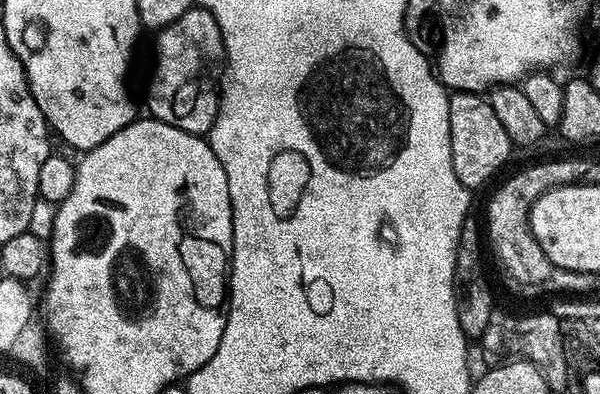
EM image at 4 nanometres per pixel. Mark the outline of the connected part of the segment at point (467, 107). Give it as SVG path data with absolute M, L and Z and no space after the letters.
M456 91L449 96L450 103L450 155L454 163L454 171L465 189L475 191L484 185L504 164L508 156L514 152L512 140L506 135L506 127L502 127L498 115L494 115L494 107L490 107L487 99L480 93Z

